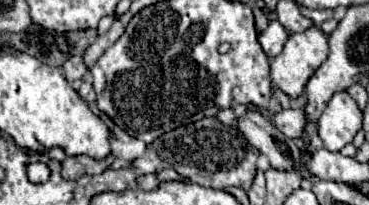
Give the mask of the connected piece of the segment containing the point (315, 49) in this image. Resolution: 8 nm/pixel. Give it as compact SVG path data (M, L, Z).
M309 27L301 33L289 33L283 51L271 59L271 81L291 99L299 97L307 79L327 59L327 35Z

